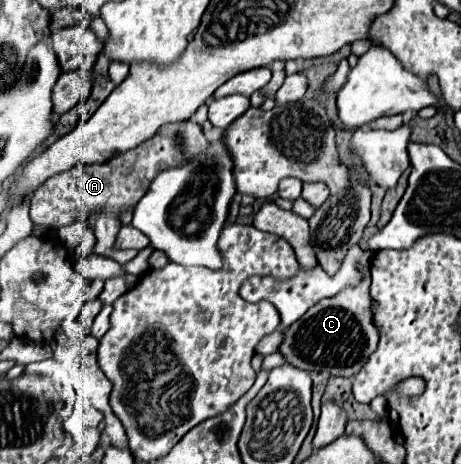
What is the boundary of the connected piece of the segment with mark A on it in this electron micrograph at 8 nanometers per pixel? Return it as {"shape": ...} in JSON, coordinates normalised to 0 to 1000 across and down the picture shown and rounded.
{"shape":[[[416,254],[399,263],[369,263],[356,267],[334,297],[308,306],[291,323],[278,323],[269,332],[256,332],[221,353],[165,353],[148,371],[130,371],[121,379],[108,379],[69,422],[65,435],[65,470],[82,487],[100,487],[113,496],[126,496],[134,487],[152,487],[165,478],[178,461],[191,461],[191,478],[208,509],[208,547],[239,552],[260,569],[282,565],[299,541],[247,539],[243,526],[252,517],[256,496],[265,491],[260,461],[265,457],[291,457],[299,435],[321,414],[330,388],[377,358],[403,353],[425,341],[425,332],[438,332],[456,306],[438,289],[434,267],[425,267]]]}

